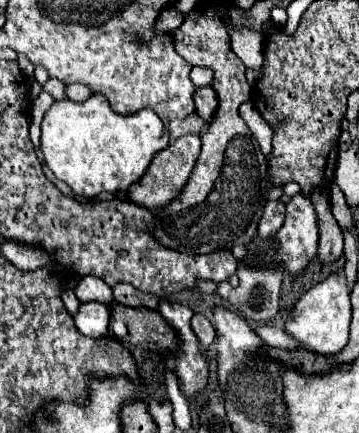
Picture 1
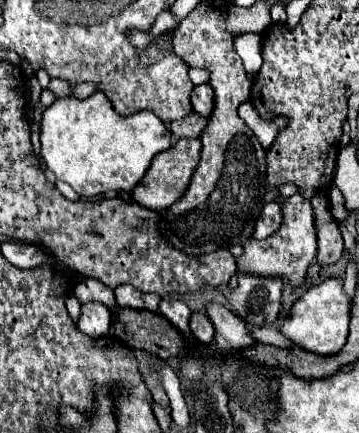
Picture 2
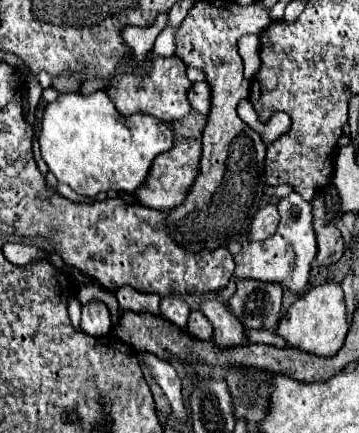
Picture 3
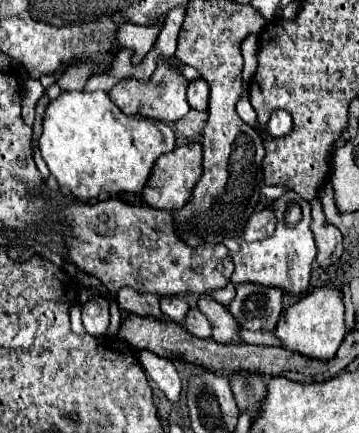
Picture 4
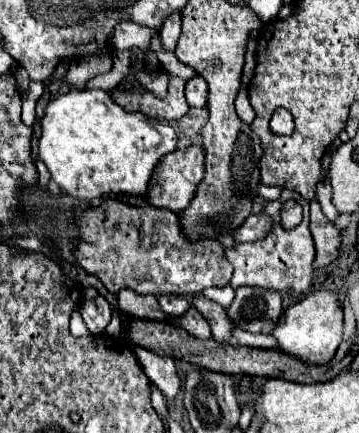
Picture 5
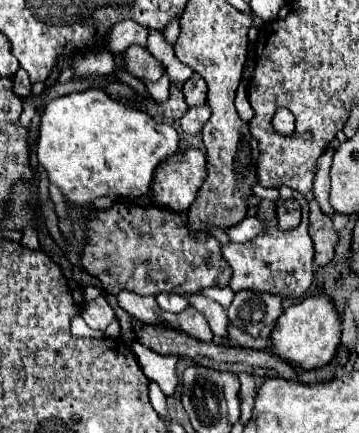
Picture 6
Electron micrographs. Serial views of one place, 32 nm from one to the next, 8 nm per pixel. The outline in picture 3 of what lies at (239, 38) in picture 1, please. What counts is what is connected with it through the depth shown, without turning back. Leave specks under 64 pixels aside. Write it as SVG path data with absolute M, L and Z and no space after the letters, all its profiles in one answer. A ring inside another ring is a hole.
M244 36L238 44L240 48L240 56L244 60L244 78L250 80L256 72L258 72L258 66L260 66L260 58L258 58L258 36Z

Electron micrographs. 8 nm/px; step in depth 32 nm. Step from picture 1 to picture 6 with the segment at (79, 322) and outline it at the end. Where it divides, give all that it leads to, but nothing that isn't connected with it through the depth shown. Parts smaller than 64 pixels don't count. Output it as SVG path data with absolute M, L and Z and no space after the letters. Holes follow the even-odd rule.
M100 296L100 298L84 304L82 318L84 318L84 322L90 328L94 328L94 330L106 330L114 322L116 314L114 314L112 306L106 302L106 298Z

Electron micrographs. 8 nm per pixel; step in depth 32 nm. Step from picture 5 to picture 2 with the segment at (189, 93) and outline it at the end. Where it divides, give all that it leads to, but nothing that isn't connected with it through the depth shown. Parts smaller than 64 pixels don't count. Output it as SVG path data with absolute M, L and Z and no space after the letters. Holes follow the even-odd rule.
M208 84L194 86L194 90L190 94L190 102L192 102L194 112L208 118L208 112L212 112L212 88Z

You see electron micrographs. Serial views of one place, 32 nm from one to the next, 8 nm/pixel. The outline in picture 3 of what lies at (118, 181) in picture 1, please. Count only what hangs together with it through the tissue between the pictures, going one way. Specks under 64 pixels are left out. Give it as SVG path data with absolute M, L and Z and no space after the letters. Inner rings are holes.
M98 90L94 94L60 94L50 102L44 110L38 142L44 162L58 182L68 184L84 198L94 198L100 192L136 192L154 158L174 146L174 134L168 124L147 114L120 116L108 94Z

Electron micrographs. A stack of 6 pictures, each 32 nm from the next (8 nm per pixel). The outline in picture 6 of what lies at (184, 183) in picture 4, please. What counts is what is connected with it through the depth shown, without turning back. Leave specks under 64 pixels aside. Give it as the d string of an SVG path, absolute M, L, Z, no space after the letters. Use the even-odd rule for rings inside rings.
M198 148L180 150L168 160L164 160L154 174L152 180L152 196L154 202L160 206L170 206L174 212L186 212L198 196L198 188L204 184L206 178L206 156Z

